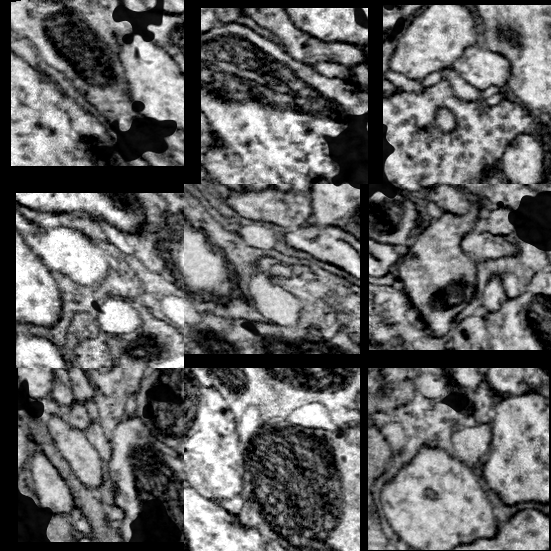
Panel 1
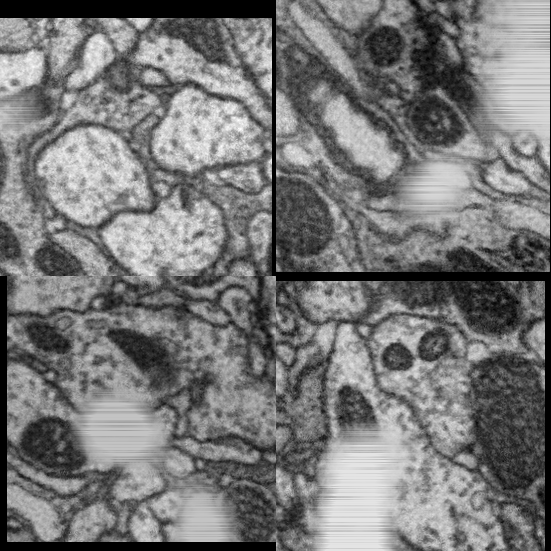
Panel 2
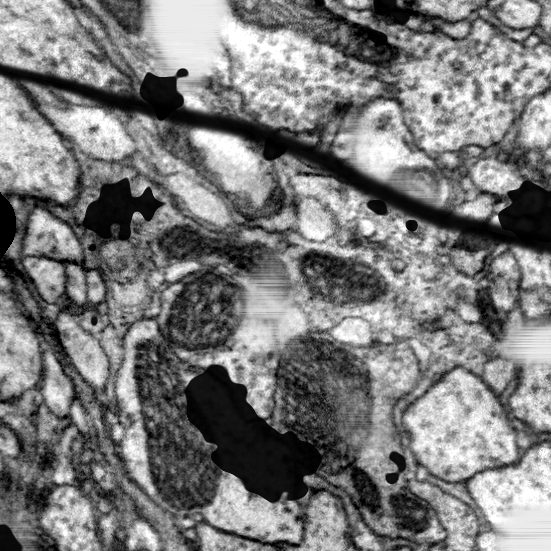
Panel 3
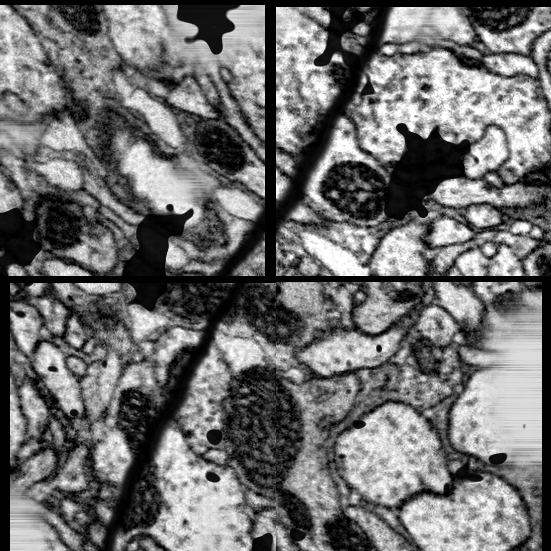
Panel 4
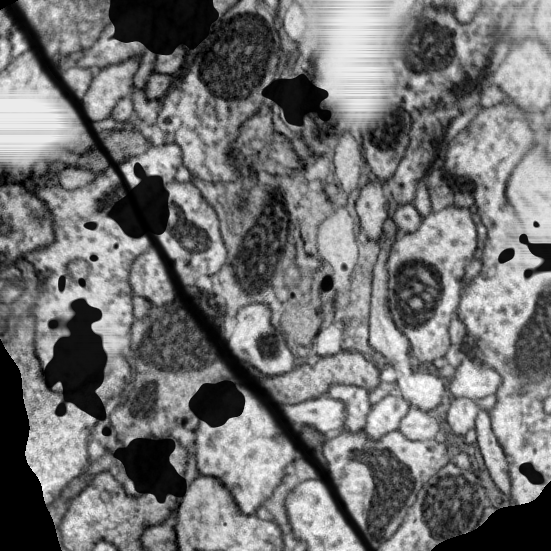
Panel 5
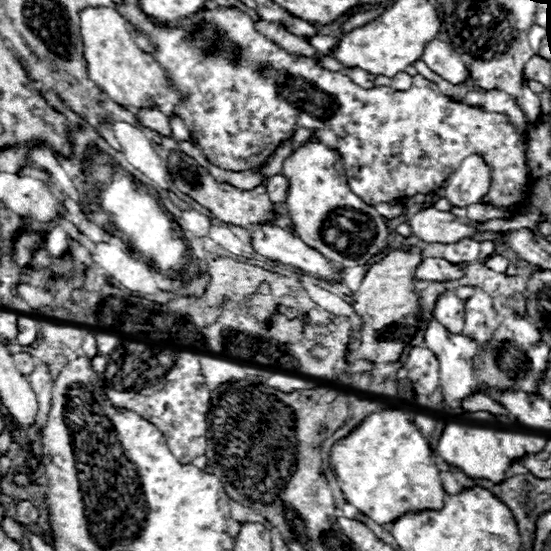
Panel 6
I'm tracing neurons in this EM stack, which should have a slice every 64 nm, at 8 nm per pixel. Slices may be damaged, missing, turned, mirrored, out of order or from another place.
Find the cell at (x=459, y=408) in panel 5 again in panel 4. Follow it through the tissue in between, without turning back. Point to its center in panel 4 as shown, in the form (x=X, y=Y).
(x=483, y=216)

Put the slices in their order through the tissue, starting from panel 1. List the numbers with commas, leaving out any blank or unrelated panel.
1, 3, 6, 4, 2, 5

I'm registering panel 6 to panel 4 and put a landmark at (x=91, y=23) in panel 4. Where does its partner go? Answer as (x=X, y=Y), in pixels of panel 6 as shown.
(x=59, y=39)

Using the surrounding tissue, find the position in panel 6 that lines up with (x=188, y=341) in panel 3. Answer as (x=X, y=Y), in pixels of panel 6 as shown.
(x=120, y=388)

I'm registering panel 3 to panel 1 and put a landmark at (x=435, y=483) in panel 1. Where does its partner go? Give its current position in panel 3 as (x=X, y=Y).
(x=465, y=412)

